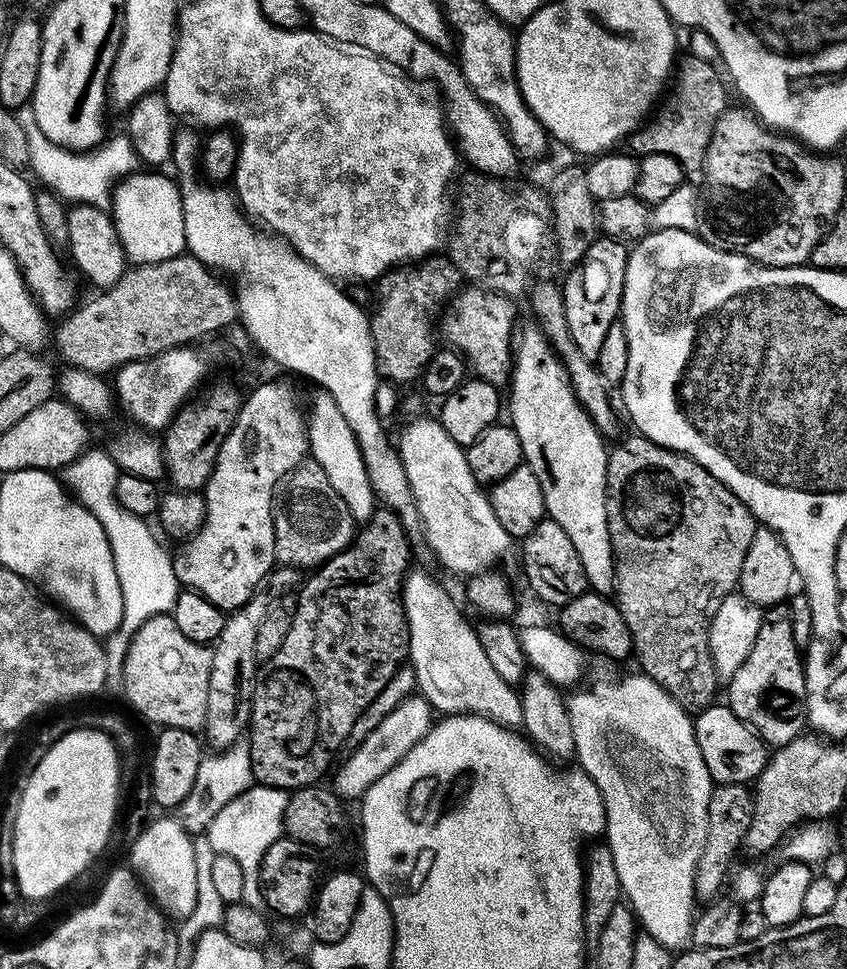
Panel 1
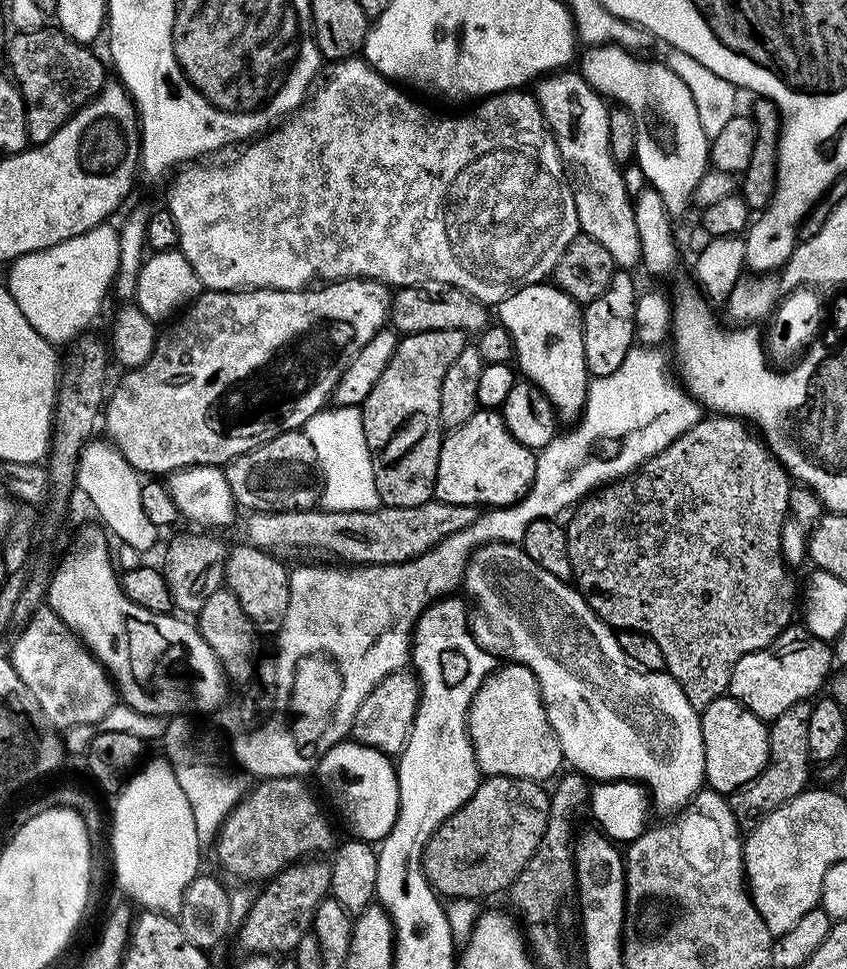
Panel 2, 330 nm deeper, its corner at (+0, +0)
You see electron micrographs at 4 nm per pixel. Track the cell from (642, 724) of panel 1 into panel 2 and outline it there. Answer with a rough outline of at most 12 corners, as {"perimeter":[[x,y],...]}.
{"perimeter":[[484,544],[463,591],[534,674],[565,761],[660,812],[705,787],[700,712],[571,583]]}

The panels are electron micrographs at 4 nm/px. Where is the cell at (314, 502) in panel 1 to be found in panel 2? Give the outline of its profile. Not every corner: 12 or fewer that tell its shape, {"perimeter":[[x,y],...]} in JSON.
{"perimeter":[[303,430],[224,468],[241,509],[301,512],[324,477]]}

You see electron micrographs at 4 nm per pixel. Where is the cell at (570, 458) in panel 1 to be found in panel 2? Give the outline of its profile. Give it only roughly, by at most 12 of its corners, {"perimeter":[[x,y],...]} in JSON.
{"perimeter":[[555,284],[501,302],[523,379],[561,421],[590,383],[582,308]]}

